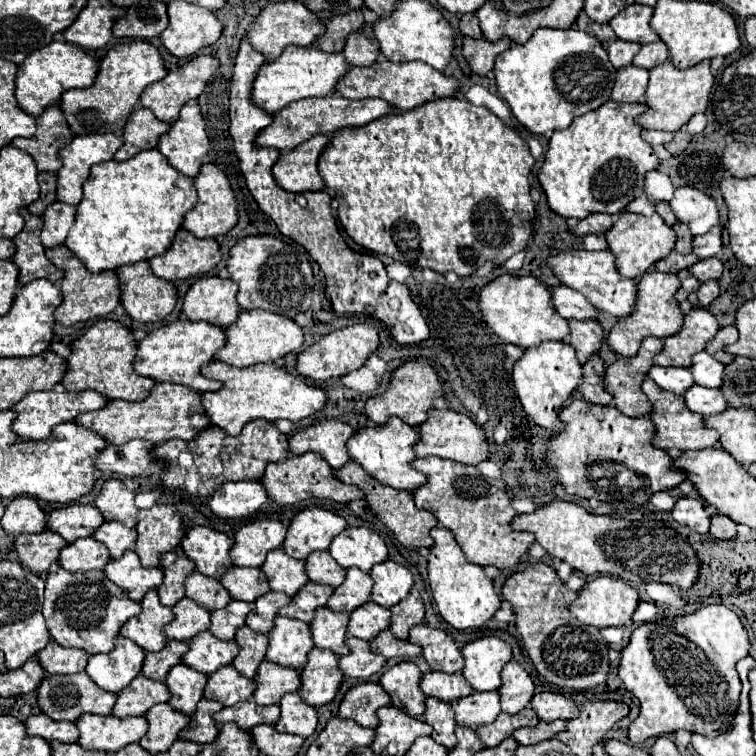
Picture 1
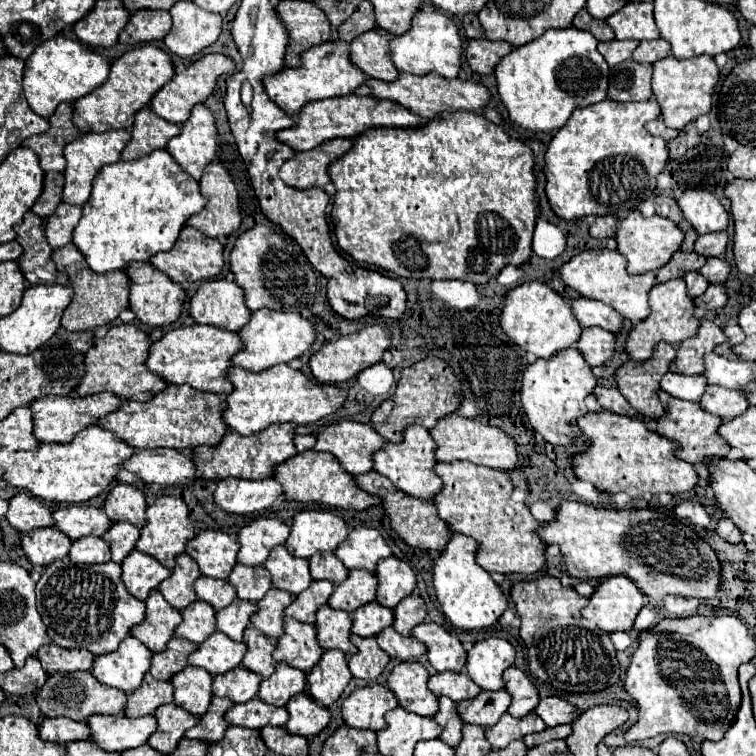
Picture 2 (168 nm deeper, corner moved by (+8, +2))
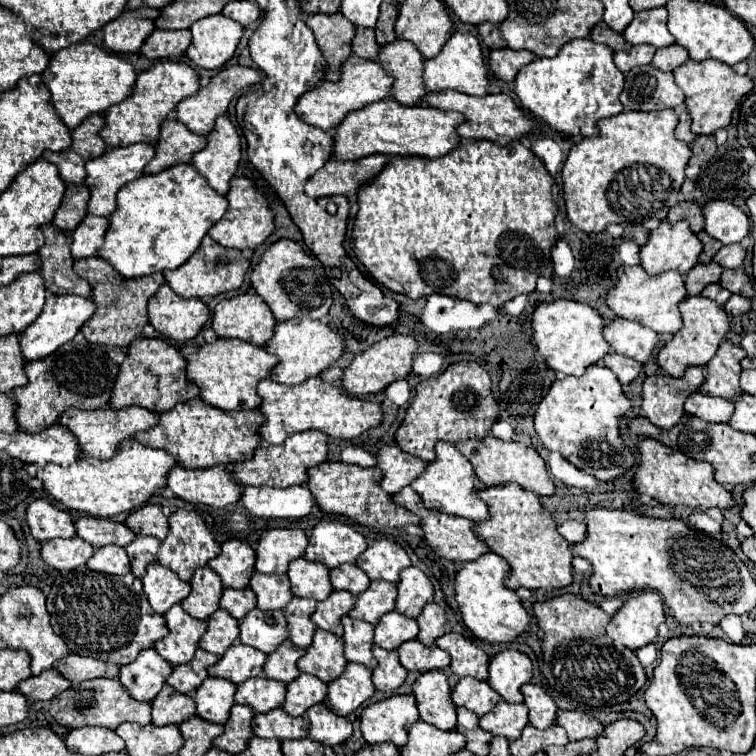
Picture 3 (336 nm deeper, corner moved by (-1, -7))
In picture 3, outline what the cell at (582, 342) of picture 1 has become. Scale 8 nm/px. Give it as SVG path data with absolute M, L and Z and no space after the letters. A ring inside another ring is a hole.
M609 353L605 359L603 359L605 367L609 367L611 371L615 371L615 375L619 377L619 381L623 385L629 385L643 369L641 363L625 357L625 355L617 355L617 353Z

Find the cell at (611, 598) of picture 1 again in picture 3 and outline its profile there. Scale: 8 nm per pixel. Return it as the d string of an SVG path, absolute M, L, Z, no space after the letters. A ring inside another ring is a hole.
M653 591L629 597L625 605L613 615L607 635L629 649L649 645L657 637L659 625L665 621L665 603Z

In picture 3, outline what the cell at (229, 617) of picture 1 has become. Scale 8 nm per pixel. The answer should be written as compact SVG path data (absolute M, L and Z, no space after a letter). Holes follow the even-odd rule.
M253 609L241 619L241 643L251 645L263 653L273 653L289 637L283 611Z

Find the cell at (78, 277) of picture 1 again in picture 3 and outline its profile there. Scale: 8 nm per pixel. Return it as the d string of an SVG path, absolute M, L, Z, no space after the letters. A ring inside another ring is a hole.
M89 257L75 261L75 267L79 277L87 279L93 287L93 299L97 303L97 315L85 323L85 329L81 333L91 343L101 345L113 345L113 347L129 347L135 337L141 335L143 327L149 323L147 317L147 301L157 293L157 289L165 283L163 273L153 273L145 277L133 277L127 279L119 275L105 259L101 257Z

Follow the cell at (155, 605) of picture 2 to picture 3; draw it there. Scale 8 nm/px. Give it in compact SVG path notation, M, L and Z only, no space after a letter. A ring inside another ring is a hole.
M173 605L165 613L169 635L155 643L155 651L171 665L189 663L199 647L199 639L207 631L207 623L191 617L181 605Z

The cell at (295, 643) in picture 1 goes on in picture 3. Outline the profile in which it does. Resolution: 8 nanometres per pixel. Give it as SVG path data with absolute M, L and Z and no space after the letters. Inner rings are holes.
M321 629L315 631L313 645L307 647L307 653L297 663L299 671L311 673L325 683L337 679L345 671L345 665L343 639Z

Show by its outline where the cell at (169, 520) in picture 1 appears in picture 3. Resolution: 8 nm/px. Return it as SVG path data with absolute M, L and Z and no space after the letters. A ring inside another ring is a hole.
M177 509L171 517L169 517L169 535L167 539L161 543L157 561L165 567L169 567L171 571L175 571L183 581L189 581L195 573L195 569L205 567L213 557L217 557L217 553L221 553L219 543L215 541L215 537L211 535L211 531L205 527L205 521L199 513L195 511L187 511L187 509Z

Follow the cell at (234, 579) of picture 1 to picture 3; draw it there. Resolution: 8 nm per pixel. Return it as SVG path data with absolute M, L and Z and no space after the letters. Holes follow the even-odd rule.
M255 573L249 585L257 595L257 607L267 609L285 609L293 599L291 585L287 575L263 575Z

